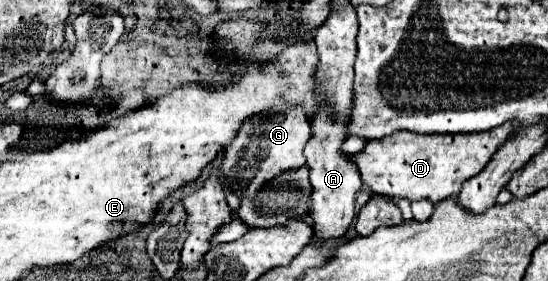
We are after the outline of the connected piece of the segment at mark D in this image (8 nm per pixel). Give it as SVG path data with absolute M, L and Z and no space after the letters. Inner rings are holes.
M504 123L502 127L484 133L420 135L412 131L396 131L388 137L370 141L364 151L352 157L352 161L372 195L386 195L392 199L406 197L410 201L430 199L432 203L438 203L458 195L464 181L478 175L486 167L494 151L510 137L512 131L514 123Z

